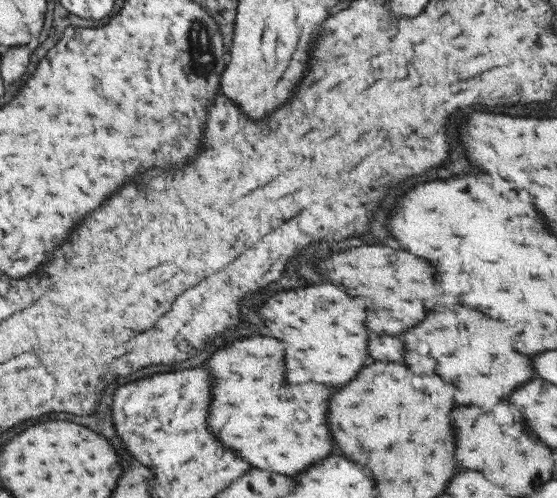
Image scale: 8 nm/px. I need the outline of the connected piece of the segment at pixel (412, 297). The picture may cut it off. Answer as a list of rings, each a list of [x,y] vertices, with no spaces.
[[[351,247],[325,259],[319,265],[319,271],[327,279],[343,283],[351,297],[363,295],[371,299],[373,307],[369,309],[373,313],[367,319],[367,327],[379,333],[401,333],[409,327],[415,327],[429,313],[425,299],[437,295],[433,265],[423,257],[397,249],[389,249],[387,253],[385,247]]]

